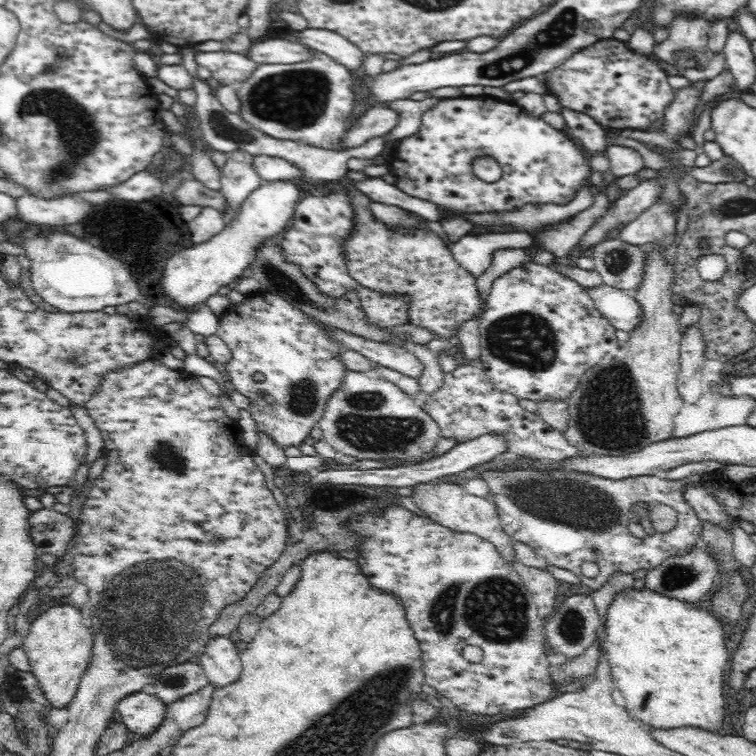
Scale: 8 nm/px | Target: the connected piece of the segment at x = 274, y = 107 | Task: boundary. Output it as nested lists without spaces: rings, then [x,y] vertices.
[[[269,26],[265,38],[282,38],[301,44],[311,51],[312,57],[293,65],[258,65],[250,78],[238,84],[239,115],[244,122],[272,138],[300,141],[322,149],[342,150],[340,140],[346,133],[346,123],[352,122],[358,104],[350,69],[300,41],[300,37],[288,26]]]

